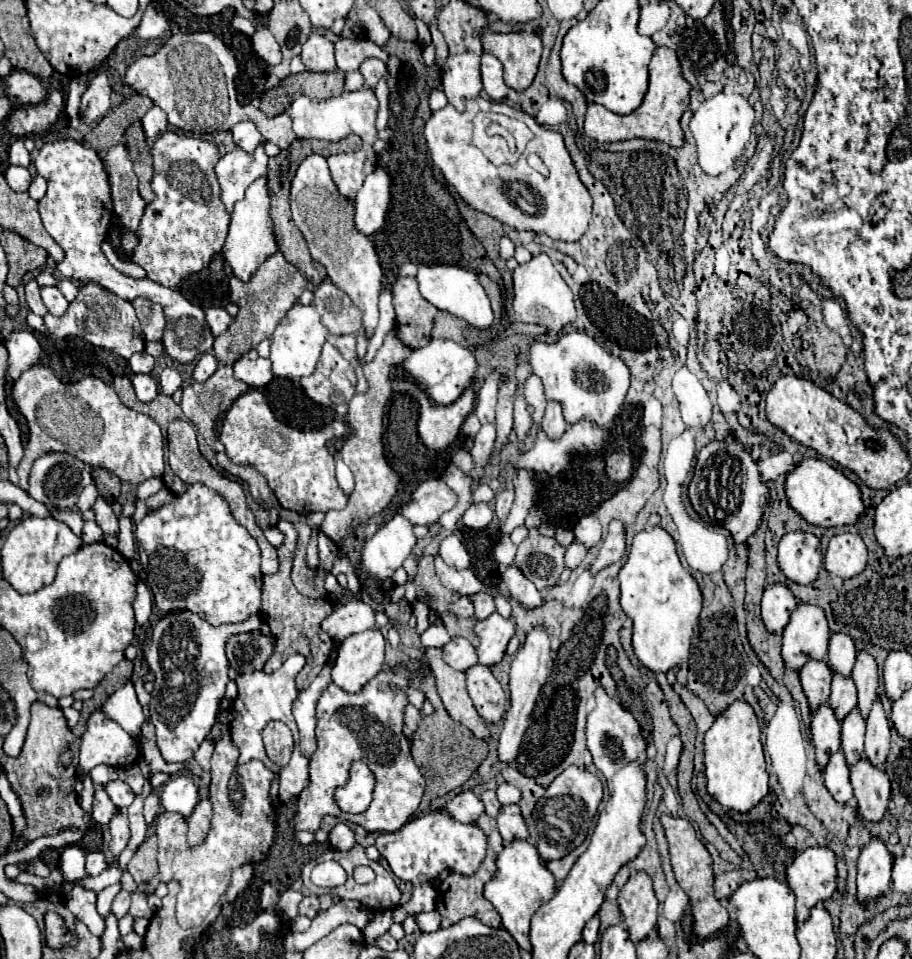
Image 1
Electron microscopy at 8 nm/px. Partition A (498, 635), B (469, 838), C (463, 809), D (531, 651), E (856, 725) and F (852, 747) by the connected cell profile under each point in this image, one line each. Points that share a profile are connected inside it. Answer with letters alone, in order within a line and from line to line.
A
B
C
D
E F

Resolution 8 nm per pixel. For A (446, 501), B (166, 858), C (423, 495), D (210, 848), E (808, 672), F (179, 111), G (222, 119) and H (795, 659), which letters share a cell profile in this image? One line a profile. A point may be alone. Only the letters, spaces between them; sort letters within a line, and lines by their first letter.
A C
B D
E
F G
H

